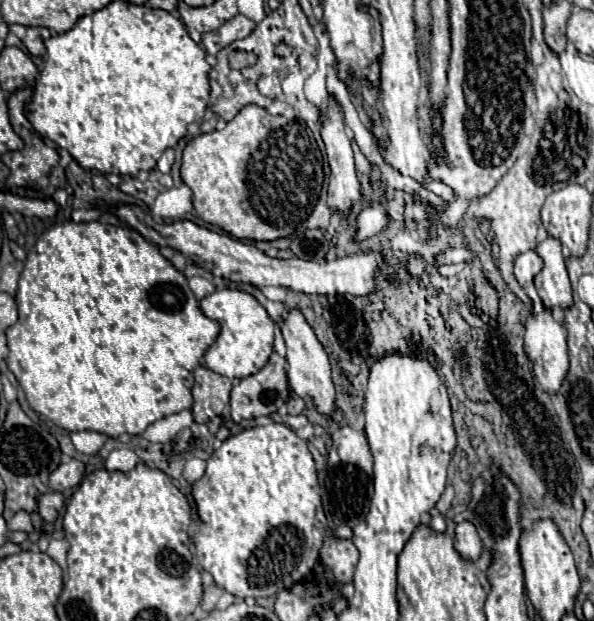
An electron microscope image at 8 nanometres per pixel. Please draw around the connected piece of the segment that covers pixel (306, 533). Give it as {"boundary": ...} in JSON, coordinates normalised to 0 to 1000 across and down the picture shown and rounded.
{"boundary":[[[475,683],[411,692],[374,712],[354,734],[347,763],[323,783],[337,850],[327,860],[333,908],[357,924],[367,947],[397,963],[455,963],[512,934],[535,902],[549,831],[542,824],[535,770],[519,712]]]}

